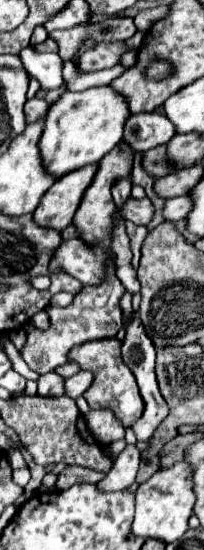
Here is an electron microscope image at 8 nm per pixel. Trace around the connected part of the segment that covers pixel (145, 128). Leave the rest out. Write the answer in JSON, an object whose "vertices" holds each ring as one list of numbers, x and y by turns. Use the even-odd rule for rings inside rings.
{"vertices":[[139,113,125,121,123,141,133,147,133,151,149,151,157,145,167,143,175,135,173,123,159,113]]}

